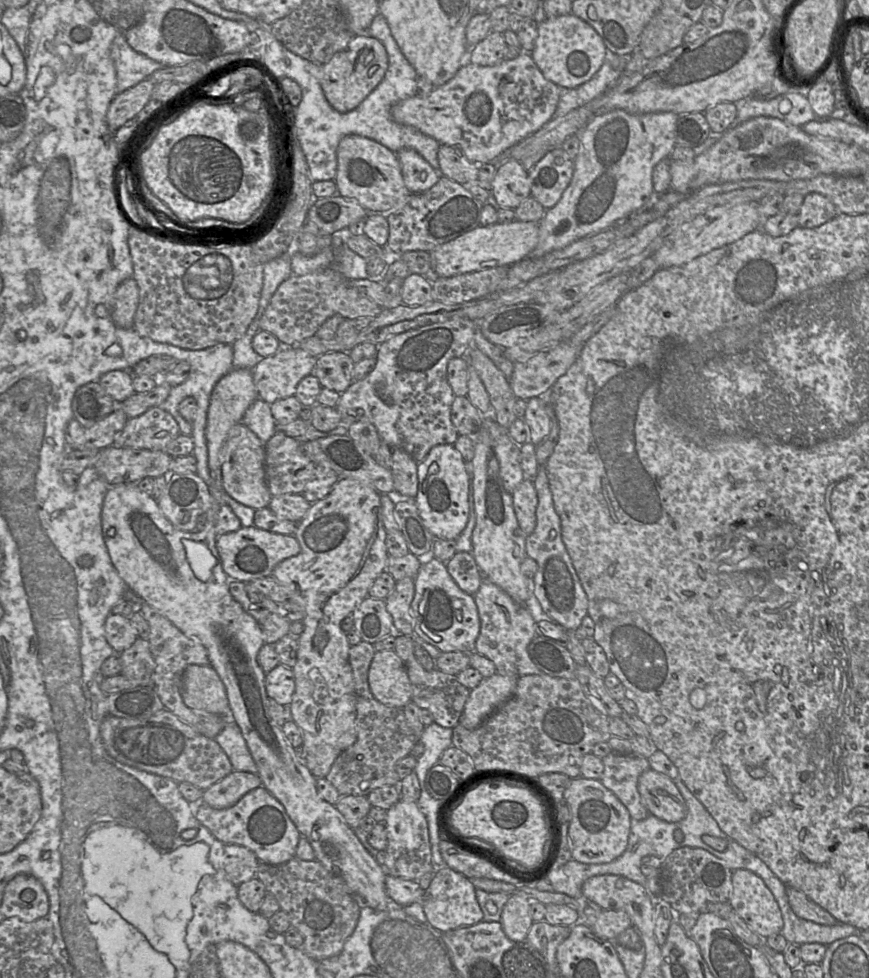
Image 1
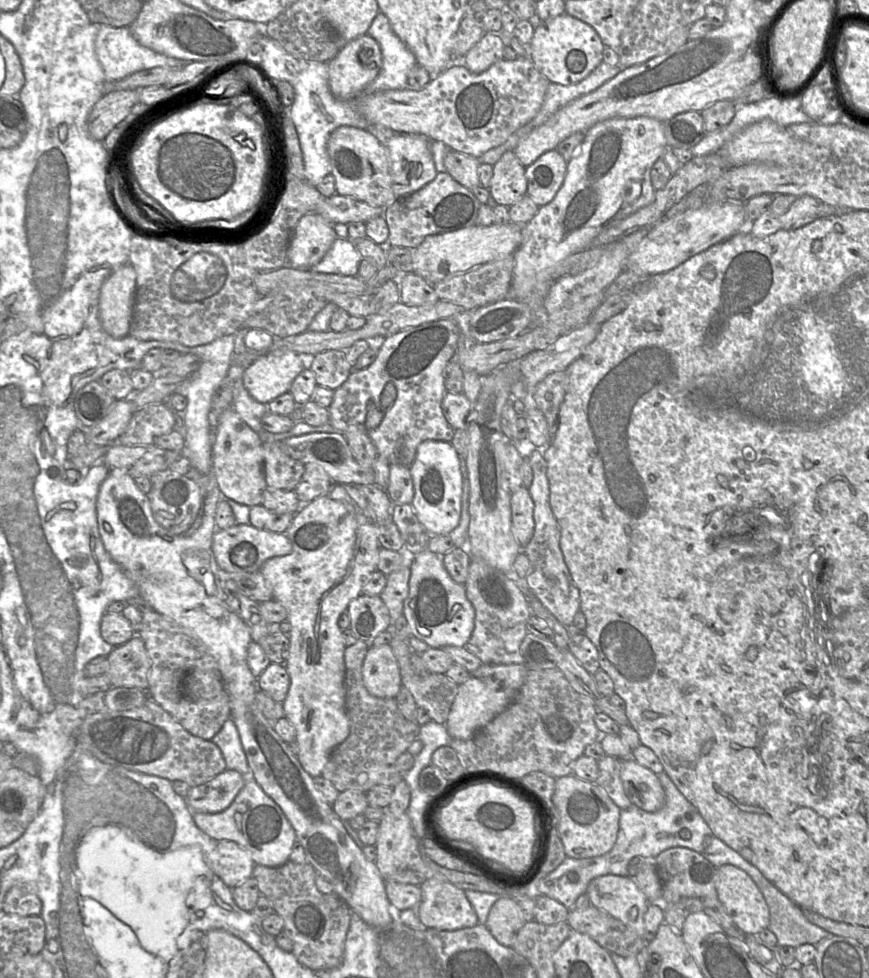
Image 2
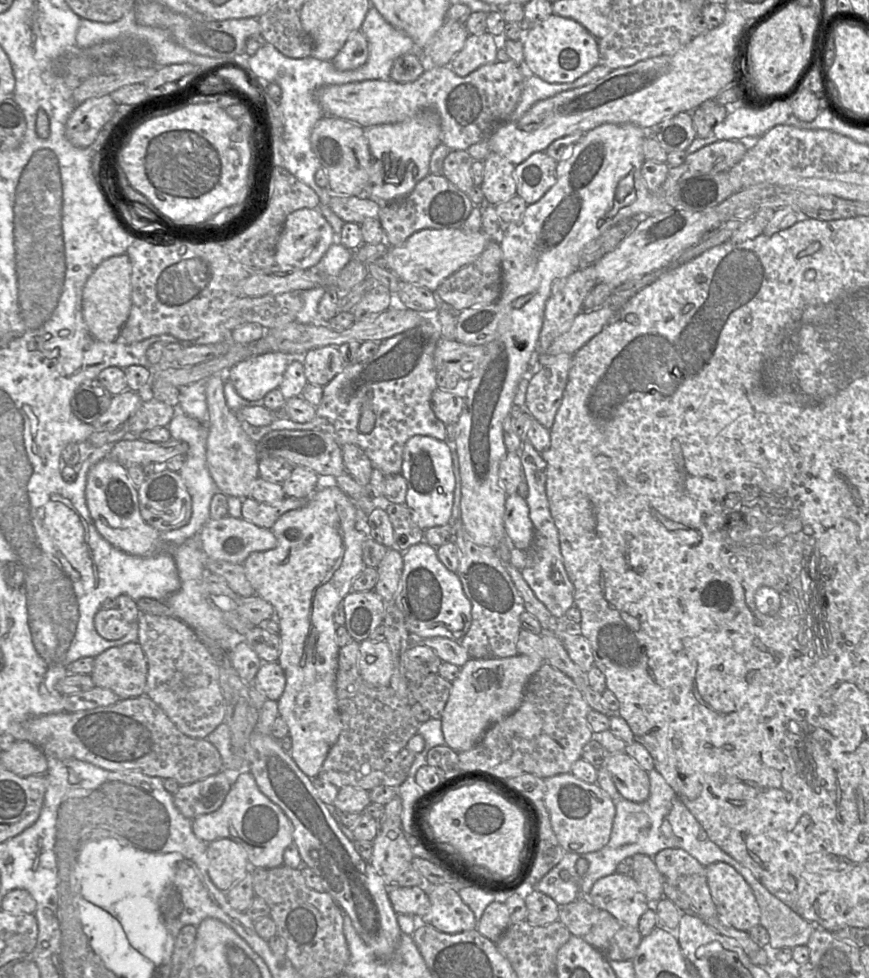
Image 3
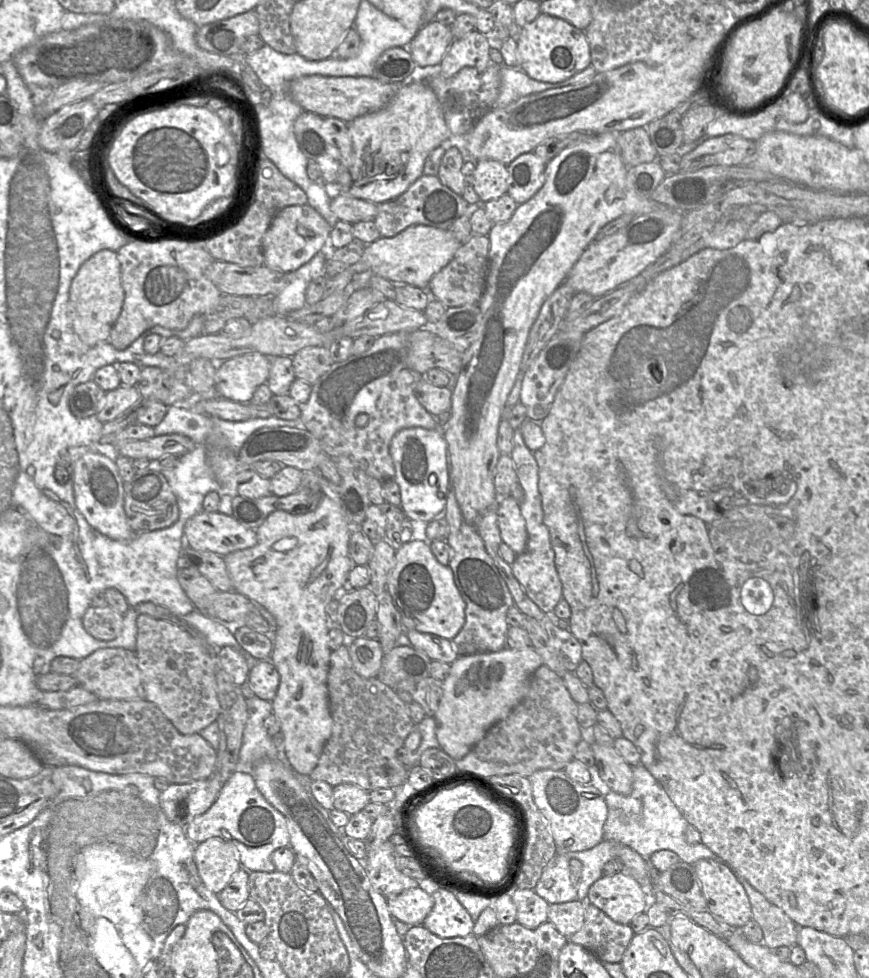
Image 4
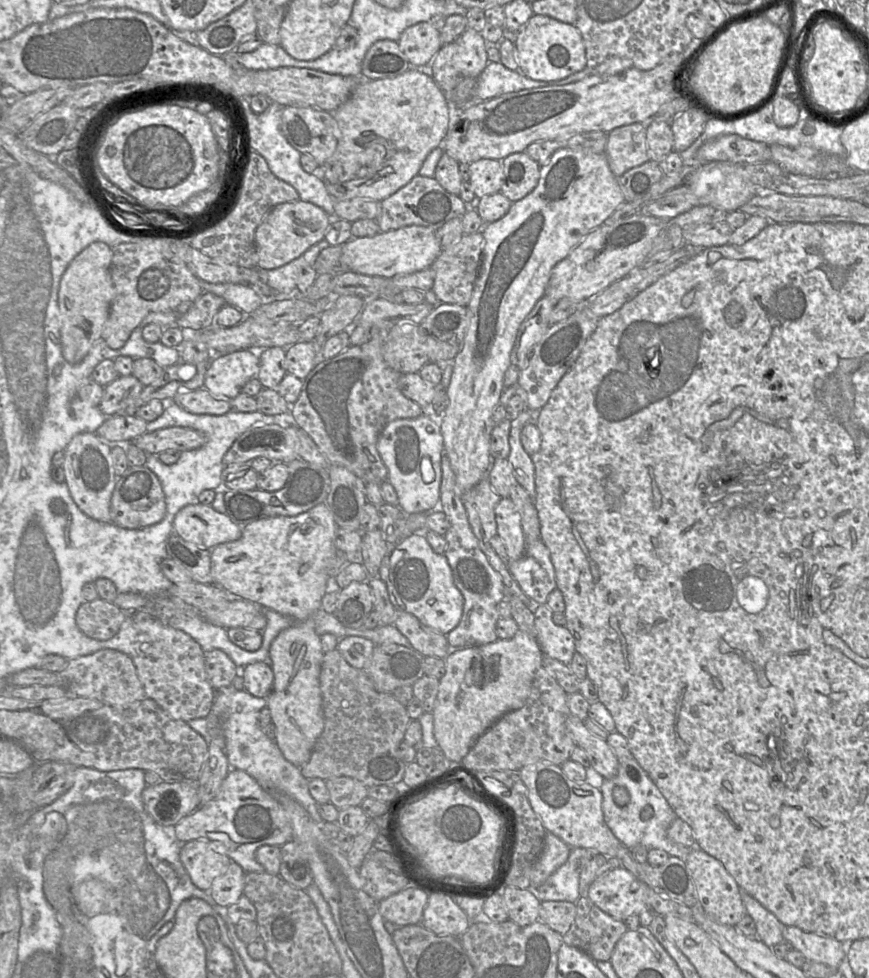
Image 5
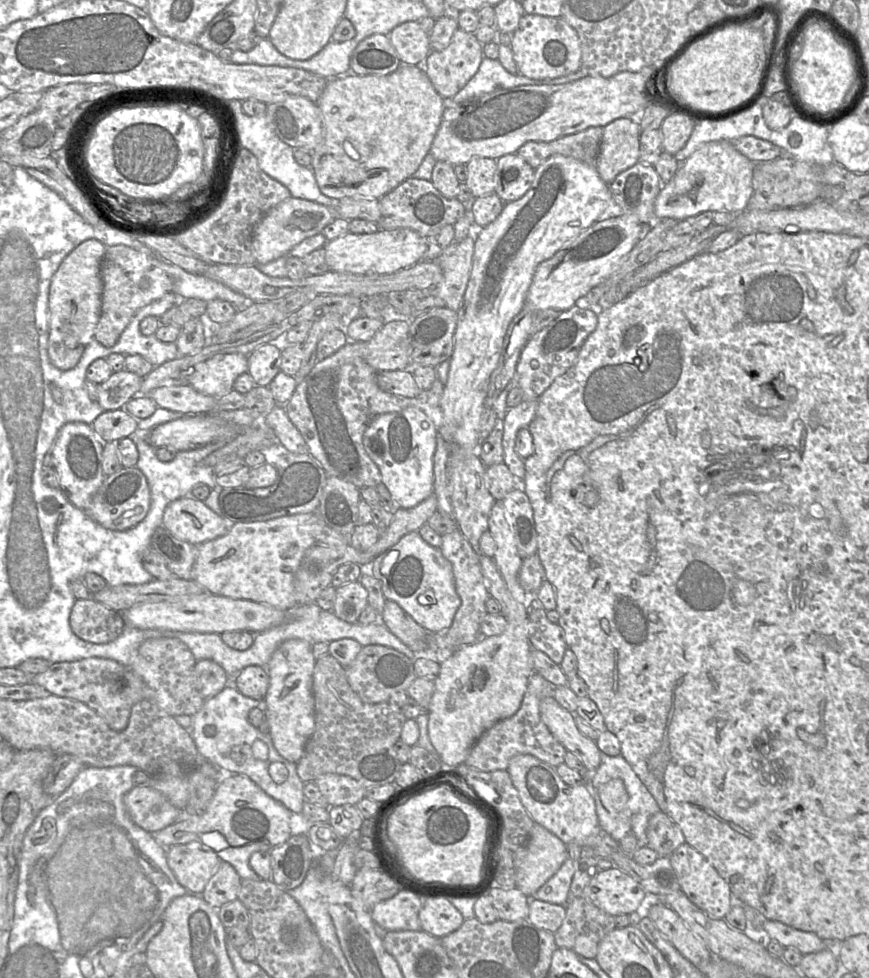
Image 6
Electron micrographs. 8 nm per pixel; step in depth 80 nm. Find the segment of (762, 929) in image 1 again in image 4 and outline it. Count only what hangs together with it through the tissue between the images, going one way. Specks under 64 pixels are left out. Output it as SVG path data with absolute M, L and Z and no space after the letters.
M720 859L693 864L708 911L719 921L740 928L753 919L747 892L734 871Z

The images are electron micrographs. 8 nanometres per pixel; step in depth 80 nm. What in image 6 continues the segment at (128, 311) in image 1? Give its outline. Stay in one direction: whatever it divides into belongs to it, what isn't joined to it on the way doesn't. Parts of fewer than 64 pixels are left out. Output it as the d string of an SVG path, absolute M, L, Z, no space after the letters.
M96 239L81 242L62 260L51 279L47 351L50 362L60 370L69 370L76 366L85 347L94 338L101 313L103 282L100 265L105 250L106 246Z

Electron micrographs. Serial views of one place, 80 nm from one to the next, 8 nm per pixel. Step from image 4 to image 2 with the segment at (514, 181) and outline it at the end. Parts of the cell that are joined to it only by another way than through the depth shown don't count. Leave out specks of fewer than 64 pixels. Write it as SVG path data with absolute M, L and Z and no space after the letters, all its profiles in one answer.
M556 150L542 154L525 168L527 196L539 207L550 203L561 188L567 171L567 161Z

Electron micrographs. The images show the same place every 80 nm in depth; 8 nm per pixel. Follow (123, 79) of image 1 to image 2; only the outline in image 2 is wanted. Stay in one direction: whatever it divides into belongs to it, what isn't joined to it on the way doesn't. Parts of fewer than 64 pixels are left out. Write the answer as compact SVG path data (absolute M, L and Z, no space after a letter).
M101 25L95 39L95 52L104 70L107 81L117 81L134 72L154 67L183 67L191 61L170 57L142 46L134 38L130 27Z

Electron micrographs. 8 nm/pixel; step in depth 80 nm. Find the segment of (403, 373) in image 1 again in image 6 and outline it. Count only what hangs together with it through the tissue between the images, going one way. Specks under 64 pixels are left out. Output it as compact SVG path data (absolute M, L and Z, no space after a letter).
M349 341L331 356L317 361L307 375L297 384L290 400L283 408L294 426L303 436L309 454L319 463L327 476L334 476L352 483L360 490L383 484L378 466L367 455L363 446L363 435L369 423L378 415L399 412L408 407L408 398L383 391L377 383L375 371L364 358L365 342Z

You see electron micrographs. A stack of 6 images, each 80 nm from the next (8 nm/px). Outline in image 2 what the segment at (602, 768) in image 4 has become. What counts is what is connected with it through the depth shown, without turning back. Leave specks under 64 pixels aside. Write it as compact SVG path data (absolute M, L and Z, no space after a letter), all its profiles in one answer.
M625 758L621 762L620 777L632 805L647 812L656 812L664 806L664 788L657 774L650 769L633 758Z

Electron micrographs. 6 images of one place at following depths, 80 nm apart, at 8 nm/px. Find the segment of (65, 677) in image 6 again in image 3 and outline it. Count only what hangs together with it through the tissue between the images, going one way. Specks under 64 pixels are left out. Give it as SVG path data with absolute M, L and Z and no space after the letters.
M131 642L94 657L90 676L95 687L109 689L120 699L131 699L145 695L147 672L141 646Z

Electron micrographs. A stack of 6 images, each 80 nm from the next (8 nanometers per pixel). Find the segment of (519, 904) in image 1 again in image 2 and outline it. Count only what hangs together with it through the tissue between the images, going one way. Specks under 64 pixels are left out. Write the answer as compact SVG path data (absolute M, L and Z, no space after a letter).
M502 897L491 907L485 925L501 945L511 947L525 923L524 912L517 900Z

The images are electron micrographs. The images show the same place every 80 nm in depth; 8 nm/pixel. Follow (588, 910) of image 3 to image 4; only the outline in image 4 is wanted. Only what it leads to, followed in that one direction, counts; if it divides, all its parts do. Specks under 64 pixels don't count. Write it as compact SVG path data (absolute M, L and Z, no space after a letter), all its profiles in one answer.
M575 900L571 902L549 904L548 921L566 937L579 931L585 918L585 902L588 900Z

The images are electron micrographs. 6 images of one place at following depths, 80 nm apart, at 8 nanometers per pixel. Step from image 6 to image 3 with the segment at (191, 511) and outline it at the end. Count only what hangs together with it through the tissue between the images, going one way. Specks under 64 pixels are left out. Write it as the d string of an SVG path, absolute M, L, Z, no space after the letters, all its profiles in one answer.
M229 515L209 519L199 532L202 550L210 560L243 564L254 552L264 552L277 545L270 529L260 528L242 518Z

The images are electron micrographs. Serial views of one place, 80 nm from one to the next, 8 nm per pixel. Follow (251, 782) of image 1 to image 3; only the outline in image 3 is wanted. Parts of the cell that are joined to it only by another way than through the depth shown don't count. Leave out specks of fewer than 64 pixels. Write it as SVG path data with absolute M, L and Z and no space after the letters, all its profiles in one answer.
M222 770L192 784L180 785L173 795L176 808L189 819L216 811L231 789L234 775Z

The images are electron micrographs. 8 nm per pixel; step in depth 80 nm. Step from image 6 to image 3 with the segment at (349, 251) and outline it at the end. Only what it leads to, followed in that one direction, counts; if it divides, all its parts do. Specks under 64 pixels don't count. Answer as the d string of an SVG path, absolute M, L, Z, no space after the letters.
M462 228L422 229L411 235L402 245L390 248L387 266L402 282L415 284L435 293L445 279L474 262L490 240L493 238L482 230L471 232Z

